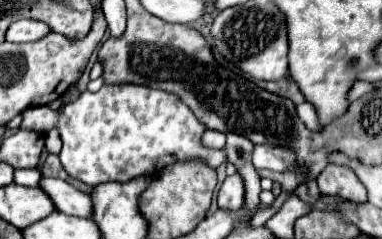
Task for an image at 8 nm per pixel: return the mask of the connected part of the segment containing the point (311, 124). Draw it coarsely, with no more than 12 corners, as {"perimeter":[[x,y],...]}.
{"perimeter":[[303,103],[303,123],[309,131],[317,127],[317,113],[313,105]]}

